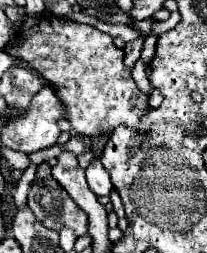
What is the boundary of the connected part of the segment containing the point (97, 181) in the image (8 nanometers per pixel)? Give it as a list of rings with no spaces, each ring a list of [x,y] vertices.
[[[94,158],[88,168],[86,168],[86,180],[90,190],[96,196],[108,196],[112,190],[112,182],[110,182],[110,174],[106,172],[106,168],[102,166],[102,162],[98,158]]]

